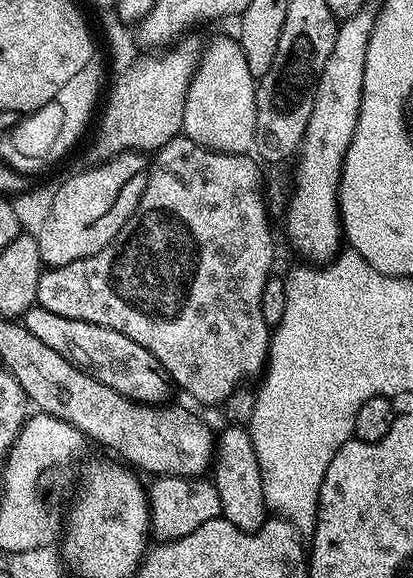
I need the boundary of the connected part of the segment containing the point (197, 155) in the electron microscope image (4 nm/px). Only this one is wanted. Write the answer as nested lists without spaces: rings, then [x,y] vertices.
[[[185,137],[166,141],[166,145],[162,145],[159,151],[155,152],[154,159],[156,164],[153,167],[151,164],[148,184],[138,201],[136,211],[112,238],[110,245],[106,245],[90,257],[70,261],[70,265],[65,267],[45,270],[38,281],[36,303],[50,309],[50,313],[58,313],[58,317],[90,321],[126,333],[126,337],[138,341],[138,345],[142,345],[150,353],[154,353],[154,357],[158,357],[169,380],[179,390],[181,387],[186,394],[193,395],[200,403],[220,403],[235,393],[236,386],[243,379],[256,374],[259,376],[268,362],[270,328],[266,317],[262,317],[262,289],[266,289],[266,281],[273,274],[272,262],[276,259],[276,243],[272,240],[272,227],[268,224],[268,207],[264,204],[264,185],[260,181],[261,164],[251,154],[215,151]]]

